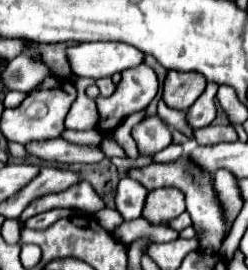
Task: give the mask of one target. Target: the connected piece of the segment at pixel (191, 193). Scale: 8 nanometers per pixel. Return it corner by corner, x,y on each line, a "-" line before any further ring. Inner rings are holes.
182,156
178,162
174,164
150,164
146,168
140,168
140,170
130,170
128,172
130,178
142,182
142,186
146,190
156,190
156,188
164,188
164,186
174,186
174,188
180,188
186,196
186,212
190,214
192,218
192,224
196,228
200,228
200,248
204,252
210,252
210,254
216,254
220,250
220,244
226,236
226,230
224,230
224,218
222,218
222,210
218,206
218,200
216,200
216,194
214,194
214,186
212,186
212,176
204,170
200,170
196,164
192,164
188,160
188,156

